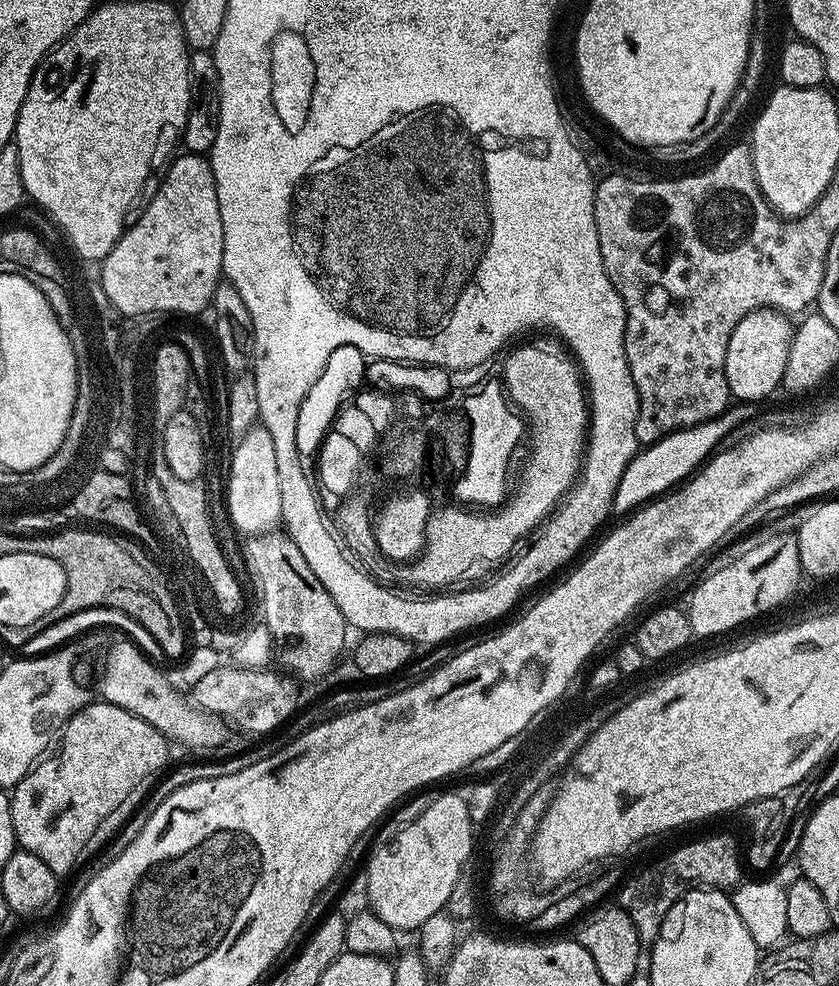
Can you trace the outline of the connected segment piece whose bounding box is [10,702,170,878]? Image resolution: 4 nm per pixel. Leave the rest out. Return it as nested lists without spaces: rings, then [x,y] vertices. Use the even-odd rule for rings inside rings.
[[[85,704],[63,725],[63,732],[64,745],[60,748],[60,756],[54,757],[53,760],[41,759],[10,792],[12,825],[17,845],[23,851],[42,858],[42,862],[46,862],[46,866],[50,866],[50,870],[58,878],[64,878],[79,862],[84,847],[99,830],[100,820],[106,819],[151,772],[159,773],[170,760],[168,737],[163,736],[154,726],[150,726],[150,722],[113,704]]]

